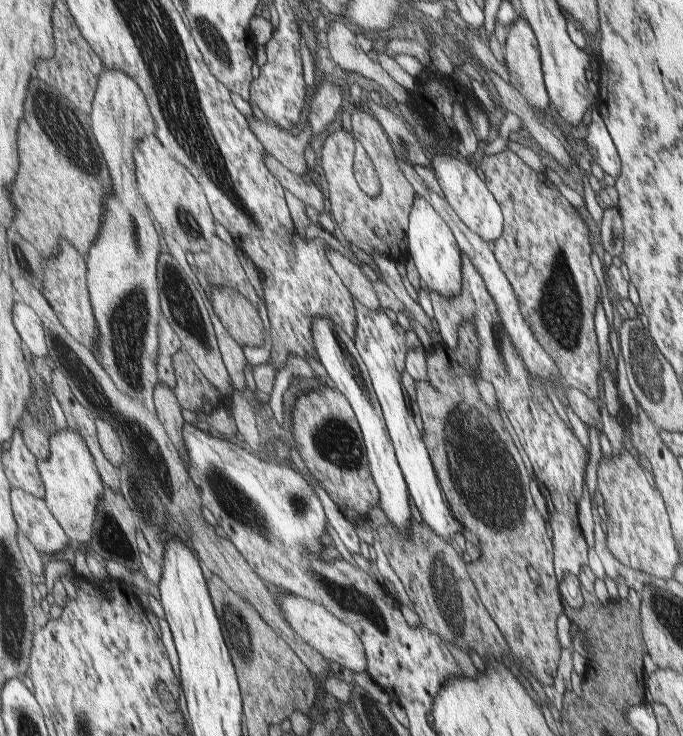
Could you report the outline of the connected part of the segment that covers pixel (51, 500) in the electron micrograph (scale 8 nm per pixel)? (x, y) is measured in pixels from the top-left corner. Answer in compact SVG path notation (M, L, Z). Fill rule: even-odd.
M70 426L57 431L50 438L50 457L47 460L38 460L38 467L45 483L45 502L53 516L57 517L57 522L71 540L80 544L91 544L98 504L103 498L106 484L103 484L98 463L81 432Z

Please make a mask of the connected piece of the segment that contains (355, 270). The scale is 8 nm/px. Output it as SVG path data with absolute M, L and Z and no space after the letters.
M333 249L328 251L331 268L335 274L344 282L354 300L360 302L367 310L377 310L380 308L375 297L375 292L370 280L363 274L359 265L353 264L340 252Z

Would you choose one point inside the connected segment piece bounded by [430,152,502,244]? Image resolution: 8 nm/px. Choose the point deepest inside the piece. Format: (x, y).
(463, 190)

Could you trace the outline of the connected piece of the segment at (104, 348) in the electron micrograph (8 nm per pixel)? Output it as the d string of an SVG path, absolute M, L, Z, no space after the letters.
M105 67L99 80L93 112L87 120L93 122L101 155L107 157L115 192L107 196L102 231L86 257L90 297L99 325L95 356L121 392L133 396L141 404L143 402L147 408L152 396L153 412L158 412L154 394L161 380L153 358L159 356L162 343L159 340L159 318L165 316L159 290L160 231L139 190L135 166L139 142L156 134L156 122L146 93L127 72Z

